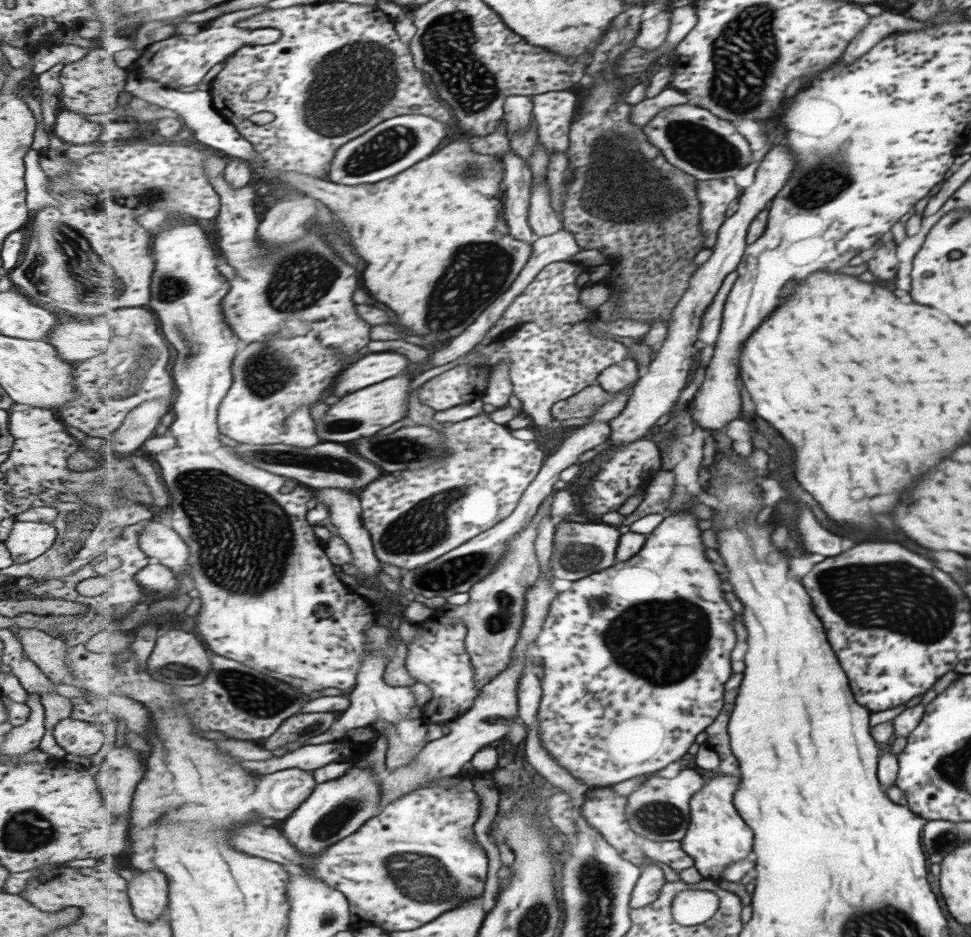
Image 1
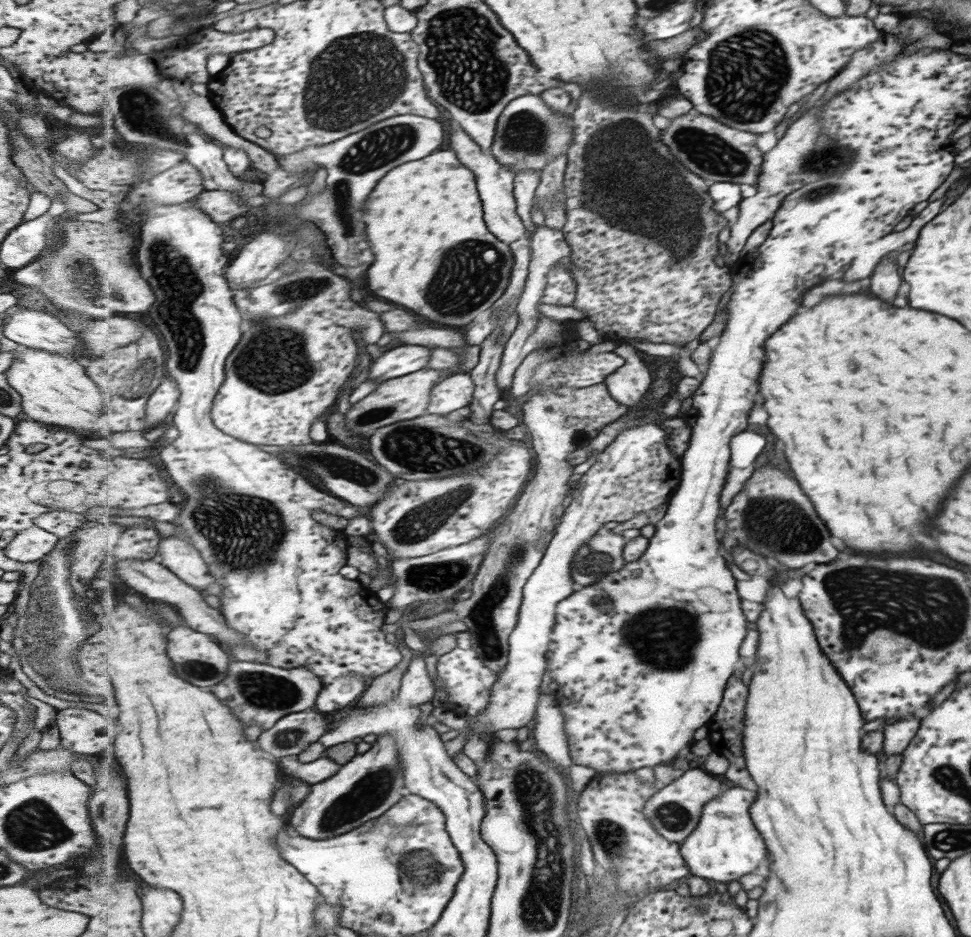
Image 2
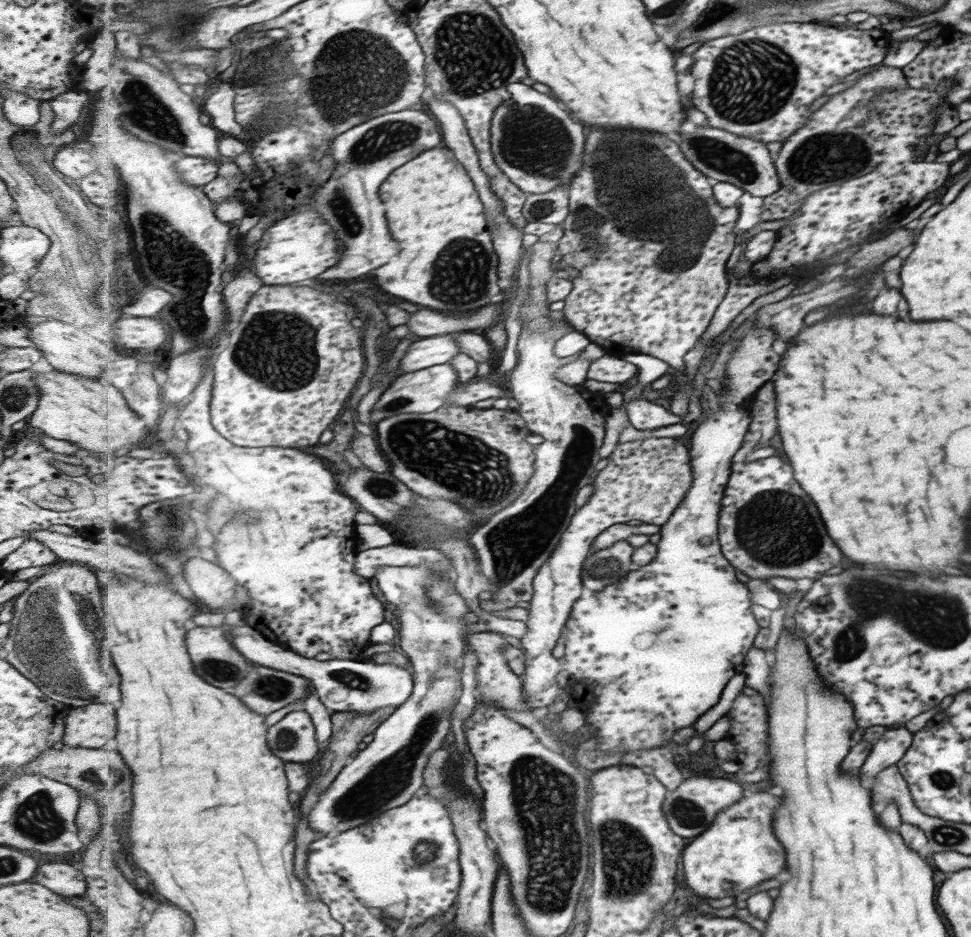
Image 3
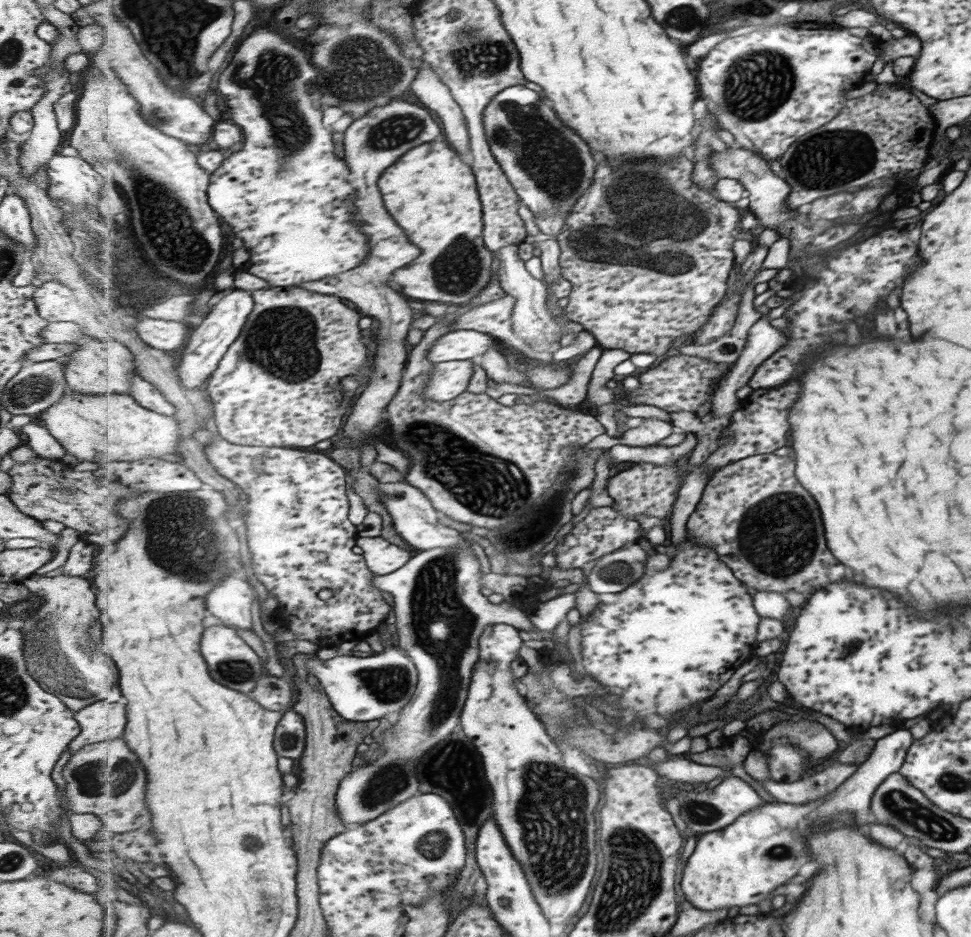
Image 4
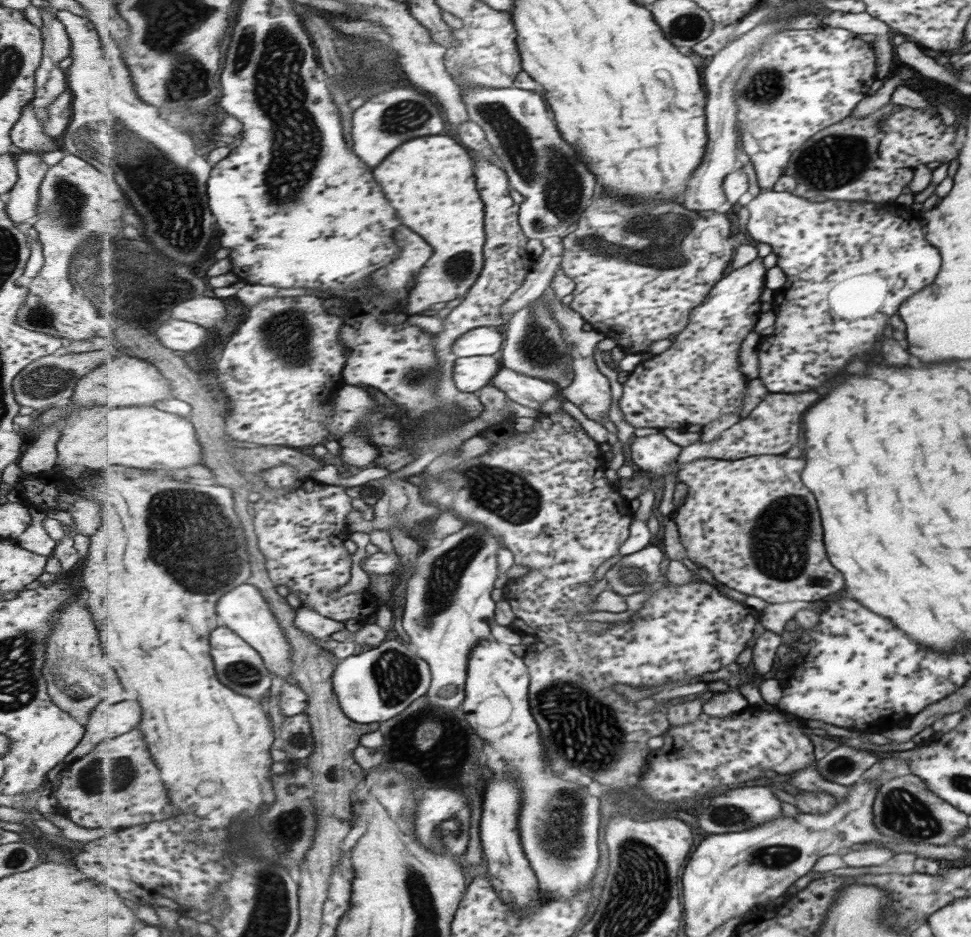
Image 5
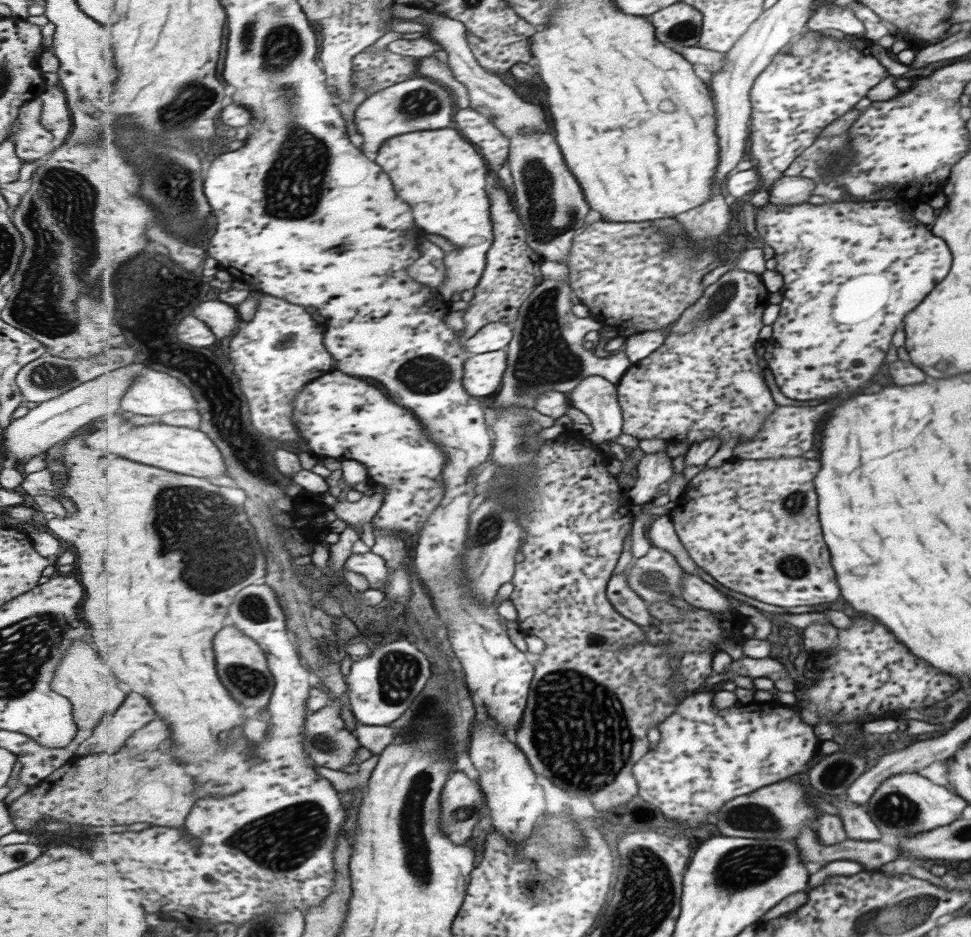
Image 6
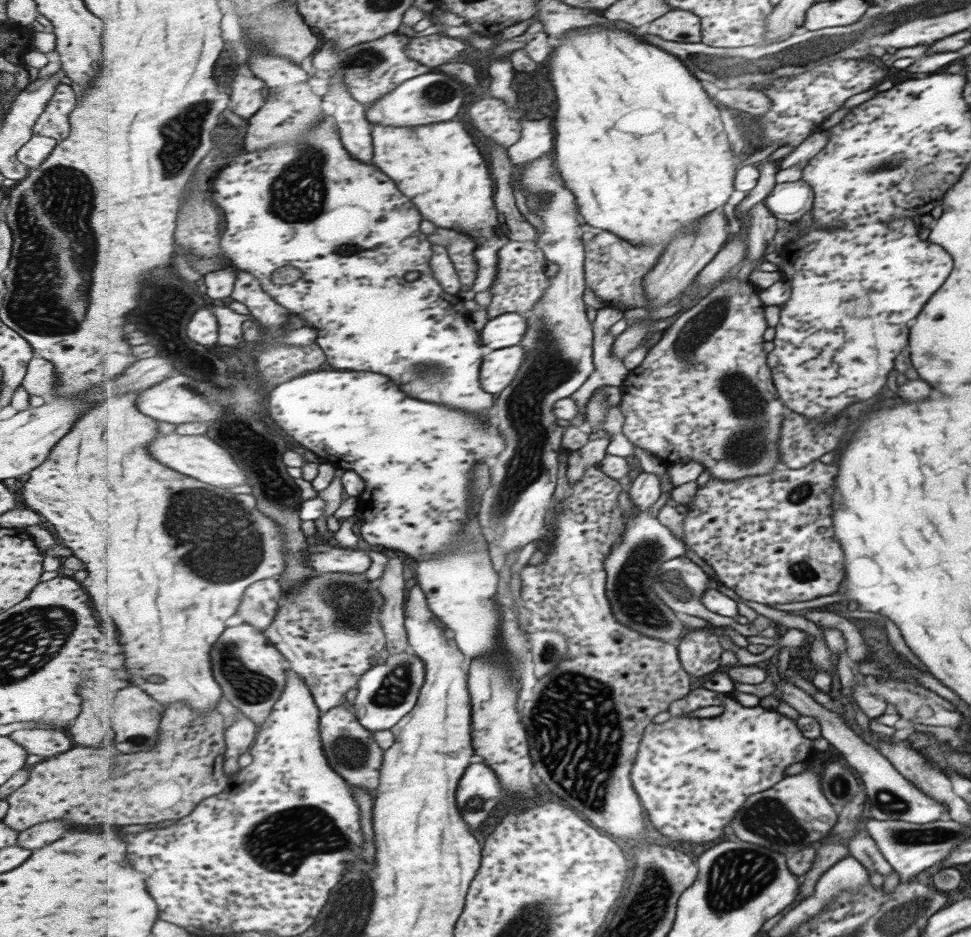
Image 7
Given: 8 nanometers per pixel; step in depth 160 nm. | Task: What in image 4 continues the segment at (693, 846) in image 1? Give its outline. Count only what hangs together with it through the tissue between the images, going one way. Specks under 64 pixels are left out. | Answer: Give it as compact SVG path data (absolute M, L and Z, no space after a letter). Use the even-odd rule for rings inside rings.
M895 730L877 740L869 753L869 756L855 769L855 772L848 776L839 786L821 799L803 804L787 804L779 801L765 803L754 811L746 812L740 816L731 826L698 835L694 853L688 858L686 866L681 875L682 896L695 908L701 910L718 911L722 908L733 908L733 906L749 906L759 904L771 890L787 882L787 878L795 876L797 870L812 860L807 850L805 837L812 828L816 828L820 822L828 822L834 814L850 814L852 822L857 828L867 824L867 811L870 810L870 799L874 792L881 786L883 780L894 772L905 762L909 744L911 744L909 730Z

